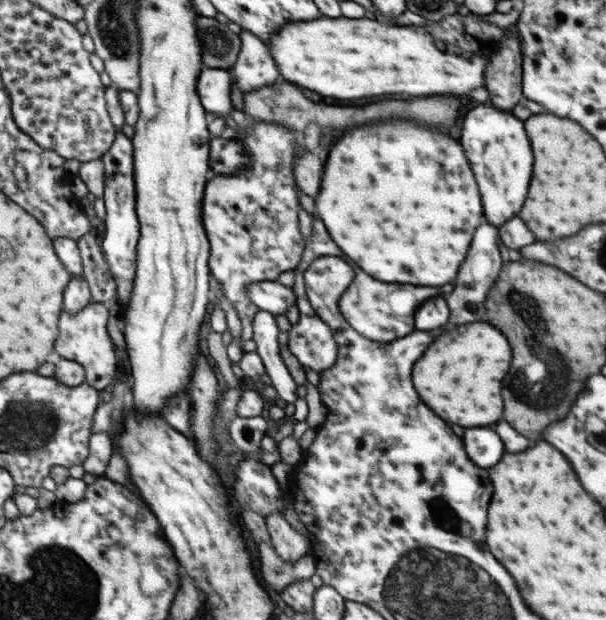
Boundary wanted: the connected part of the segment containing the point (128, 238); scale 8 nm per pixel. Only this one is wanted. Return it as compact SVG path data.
M117 129L117 134L111 148L101 157L105 166L105 188L104 200L106 206L105 236L101 242L102 252L110 269L115 283L117 283L116 296L113 300L117 302L119 310L117 313L117 325L123 332L125 327L125 315L133 291L135 282L135 271L137 270L136 254L140 237L140 222L136 213L136 188L134 181L134 146L131 139Z

